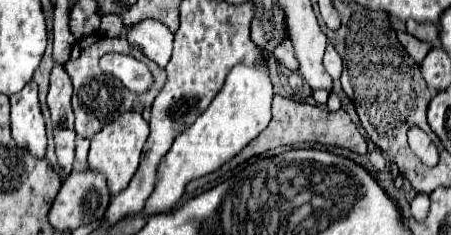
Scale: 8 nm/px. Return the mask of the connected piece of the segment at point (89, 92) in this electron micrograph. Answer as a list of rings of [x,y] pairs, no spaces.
[[[94,33],[94,35],[88,35],[74,43],[72,55],[66,63],[66,71],[74,83],[72,107],[76,113],[76,135],[78,137],[92,139],[92,135],[98,133],[104,125],[110,125],[114,119],[118,119],[122,113],[134,109],[134,105],[136,105],[136,95],[128,93],[128,89],[116,77],[104,75],[98,67],[98,59],[110,51],[132,51],[132,55],[138,55],[138,59],[146,59],[144,53],[138,47],[132,47],[126,39]]]

